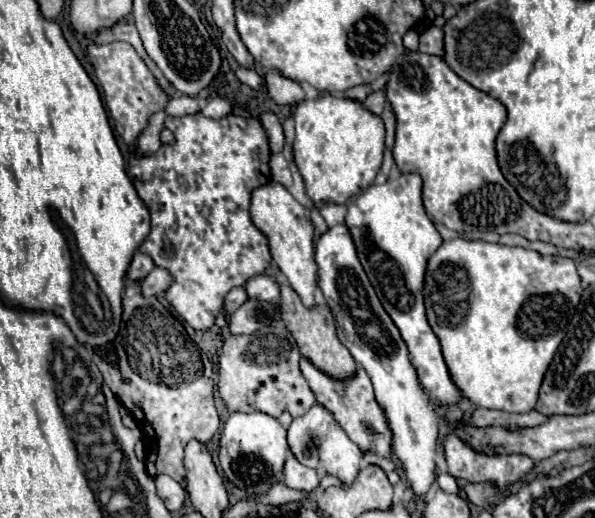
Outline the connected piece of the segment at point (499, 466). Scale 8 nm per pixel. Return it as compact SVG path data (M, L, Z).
M456 435L444 439L448 473L464 481L494 481L500 491L534 467L534 461L526 455L482 455L474 453Z

